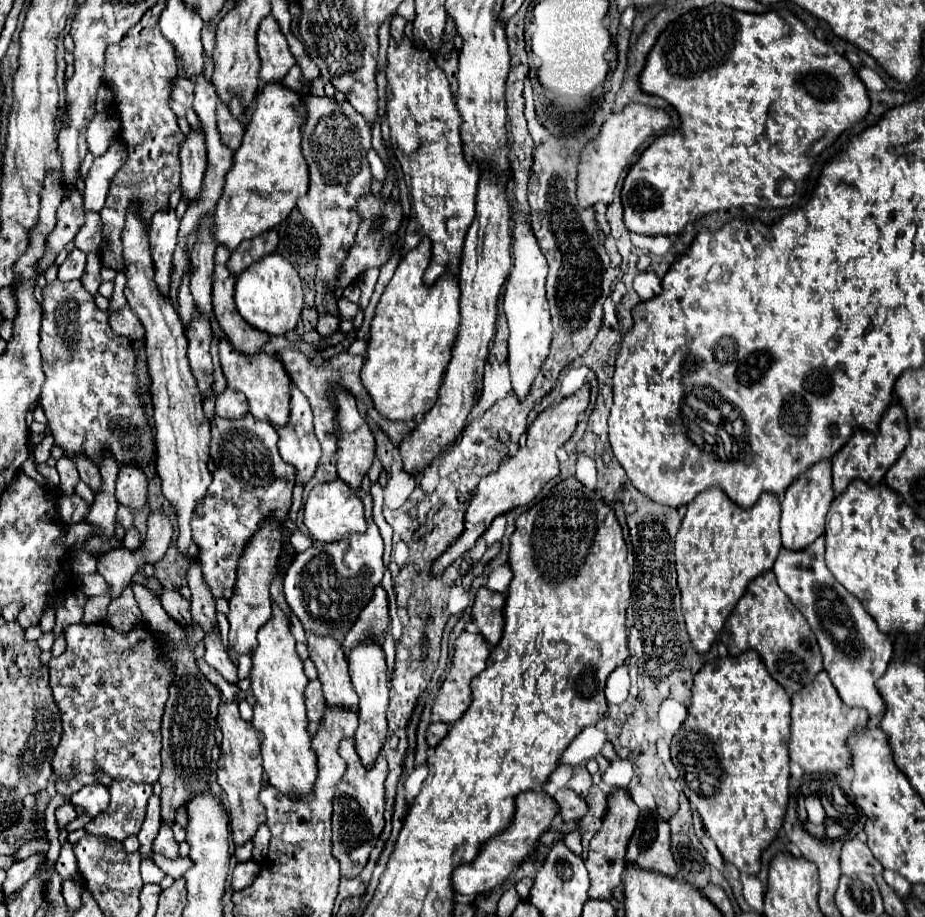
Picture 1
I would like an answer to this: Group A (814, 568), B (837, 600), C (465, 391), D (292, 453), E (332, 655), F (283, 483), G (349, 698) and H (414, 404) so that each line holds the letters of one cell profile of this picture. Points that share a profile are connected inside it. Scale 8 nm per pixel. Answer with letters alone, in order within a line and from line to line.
A B
C
D
E G
F
H

